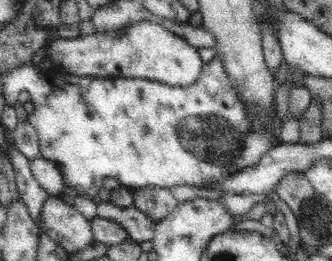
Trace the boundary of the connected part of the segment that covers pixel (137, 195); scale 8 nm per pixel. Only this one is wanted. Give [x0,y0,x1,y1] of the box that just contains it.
[130,186,179,223]

